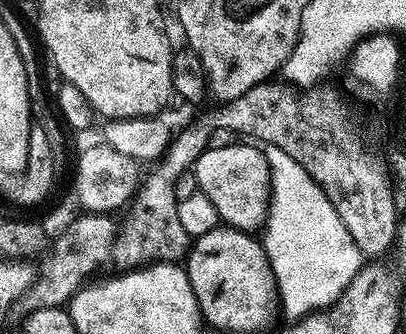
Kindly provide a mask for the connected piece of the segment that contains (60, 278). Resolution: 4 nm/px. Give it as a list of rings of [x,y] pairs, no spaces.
[[[82,212],[79,215],[79,218],[74,216],[69,219],[66,230],[53,239],[48,253],[41,259],[42,270],[40,266],[40,273],[28,291],[30,310],[45,306],[65,307],[70,299],[87,285],[91,277],[89,274],[100,269],[106,261],[111,261],[114,241],[120,233],[119,223],[114,223],[110,214]]]

